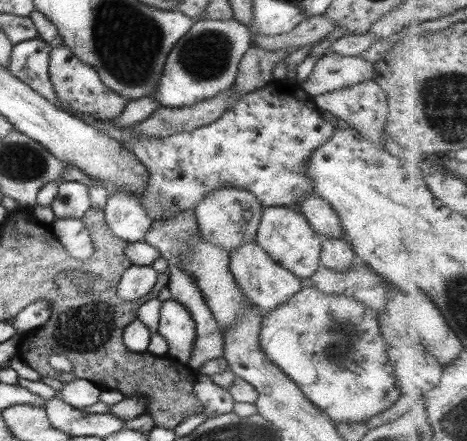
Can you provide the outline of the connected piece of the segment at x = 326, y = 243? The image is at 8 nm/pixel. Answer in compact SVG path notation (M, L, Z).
M320 237L321 252L319 264L331 271L347 271L355 264L356 257L350 244L345 239Z

